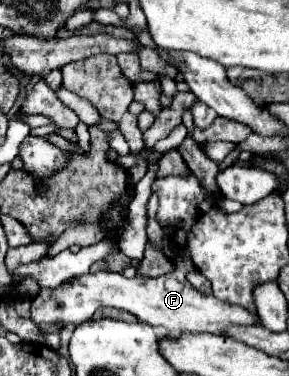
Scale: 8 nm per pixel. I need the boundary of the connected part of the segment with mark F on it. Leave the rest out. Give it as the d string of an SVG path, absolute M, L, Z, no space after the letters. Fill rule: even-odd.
M182 251L176 259L176 269L162 277L132 277L126 279L122 273L112 271L96 271L74 277L70 283L62 283L58 289L40 291L38 297L32 301L32 321L36 325L50 325L56 321L80 325L88 321L96 309L100 307L116 307L124 309L138 317L138 321L148 323L152 327L166 329L168 333L210 333L210 335L224 335L230 325L260 325L256 313L240 307L218 301L214 295L198 293L188 281L186 273L192 269L190 257Z

